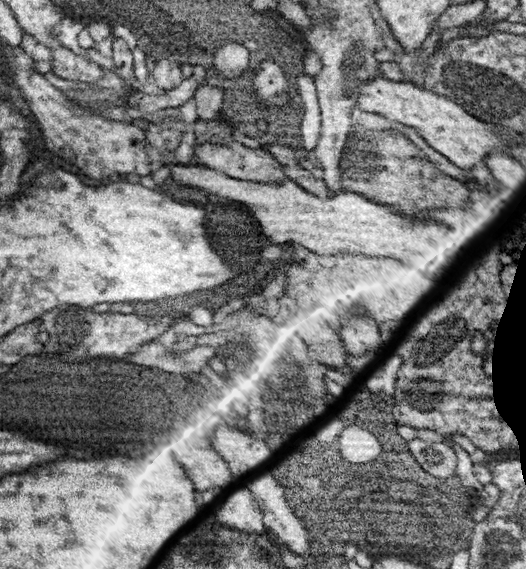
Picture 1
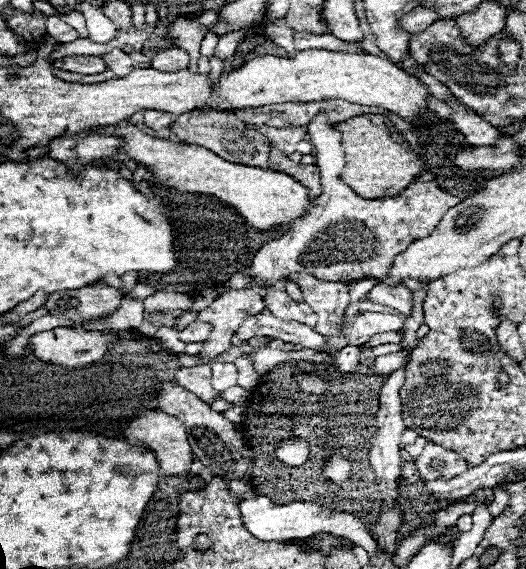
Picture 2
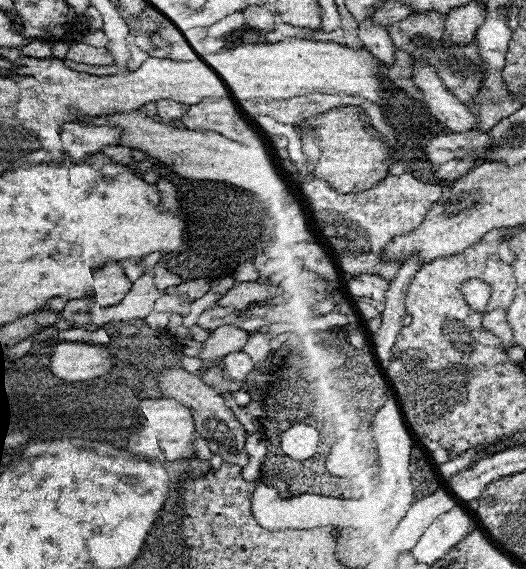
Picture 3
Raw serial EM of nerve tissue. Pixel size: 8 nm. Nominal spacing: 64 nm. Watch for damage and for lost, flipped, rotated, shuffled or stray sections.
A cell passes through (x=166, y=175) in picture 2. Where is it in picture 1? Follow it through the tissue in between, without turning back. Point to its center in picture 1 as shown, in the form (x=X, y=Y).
(x=350, y=223)

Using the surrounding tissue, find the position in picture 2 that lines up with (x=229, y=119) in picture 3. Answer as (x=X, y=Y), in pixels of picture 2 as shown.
(x=212, y=132)

